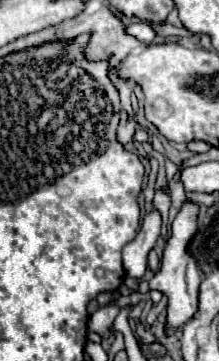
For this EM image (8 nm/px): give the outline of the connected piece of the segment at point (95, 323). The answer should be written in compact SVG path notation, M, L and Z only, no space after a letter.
M110 303L110 305L106 305L106 307L100 307L94 315L90 315L88 329L100 333L102 337L108 337L108 335L110 335L108 327L112 325L112 321L116 319L118 313L120 313L120 307L118 307L116 303Z

